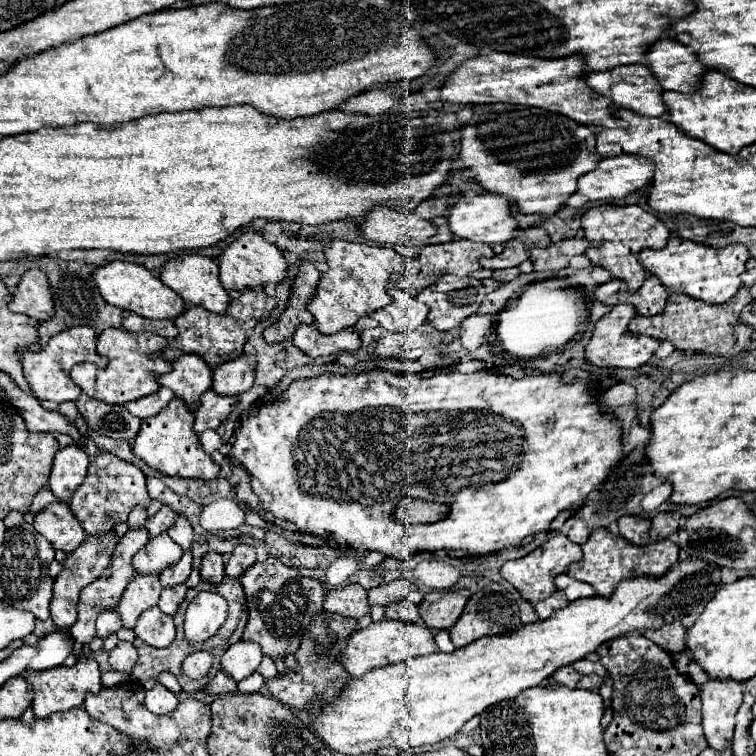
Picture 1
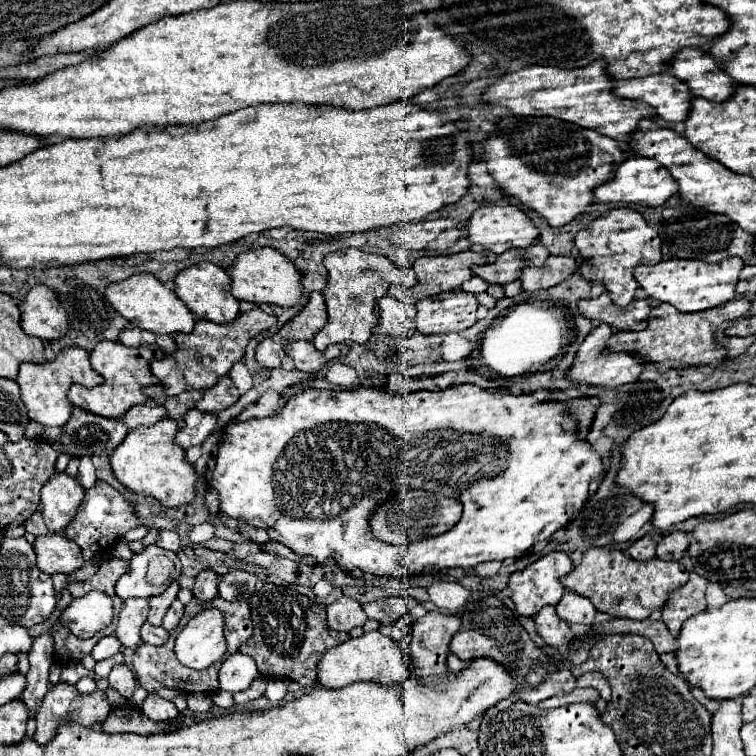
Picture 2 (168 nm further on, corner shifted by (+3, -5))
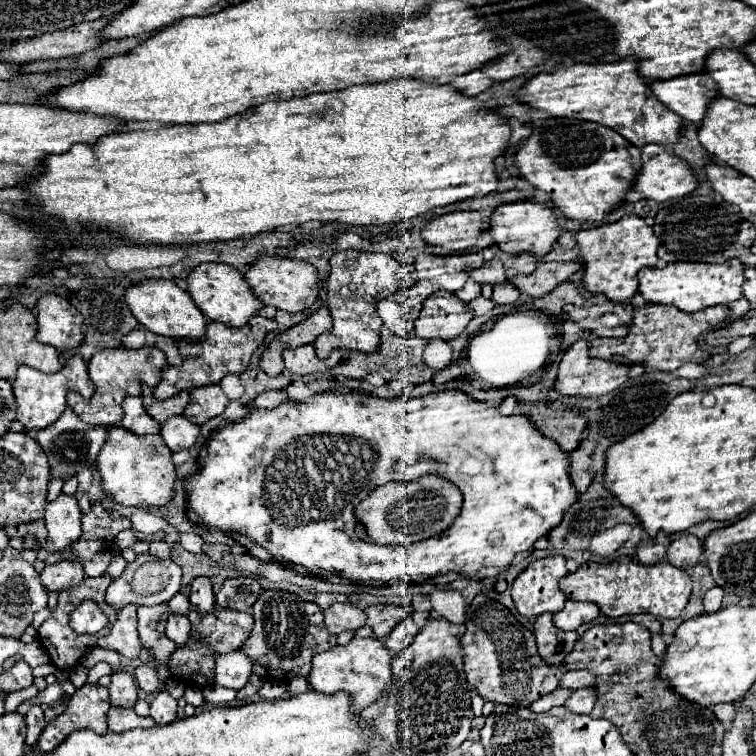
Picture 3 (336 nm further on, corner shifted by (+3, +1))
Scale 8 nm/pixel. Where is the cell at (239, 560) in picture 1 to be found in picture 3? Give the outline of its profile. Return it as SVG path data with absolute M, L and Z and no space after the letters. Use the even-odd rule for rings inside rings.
M252 576L244 578L228 578L220 592L216 594L216 604L224 608L234 608L234 610L244 610L250 612L258 594L260 594L260 584Z

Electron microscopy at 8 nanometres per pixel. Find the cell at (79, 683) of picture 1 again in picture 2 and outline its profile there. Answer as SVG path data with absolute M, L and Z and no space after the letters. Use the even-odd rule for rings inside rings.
M56 684L50 688L50 692L46 694L46 698L42 700L42 706L38 708L38 714L34 716L38 728L36 728L36 734L34 734L34 740L38 744L48 744L54 736L56 736L56 730L58 730L58 724L68 720L68 722L78 722L80 726L96 726L96 724L102 724L110 712L110 702L106 698L104 692L96 690L92 694L80 694L74 686L70 684Z

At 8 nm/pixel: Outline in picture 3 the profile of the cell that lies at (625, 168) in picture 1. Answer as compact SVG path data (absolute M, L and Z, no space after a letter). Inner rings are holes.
M646 144L642 148L642 160L632 190L642 194L646 200L664 202L680 198L696 188L696 178L690 166L662 146Z

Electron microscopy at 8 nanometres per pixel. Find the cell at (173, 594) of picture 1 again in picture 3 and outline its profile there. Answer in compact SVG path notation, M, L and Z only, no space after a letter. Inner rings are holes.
M168 614L166 634L176 644L184 644L188 640L188 632L190 632L190 622L188 622L188 618L184 614Z

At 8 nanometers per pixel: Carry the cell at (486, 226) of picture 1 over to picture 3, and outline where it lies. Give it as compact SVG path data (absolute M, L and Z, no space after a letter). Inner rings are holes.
M520 200L520 202L500 204L498 208L494 208L494 212L490 216L488 234L504 252L512 252L512 254L532 252L536 256L544 256L546 252L550 252L550 246L556 242L556 238L560 234L560 226L556 222L554 212L546 204Z

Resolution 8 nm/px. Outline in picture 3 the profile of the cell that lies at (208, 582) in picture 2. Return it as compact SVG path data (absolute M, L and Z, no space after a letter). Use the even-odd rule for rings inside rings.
M198 576L190 584L190 604L200 610L200 614L206 614L214 606L214 592L212 582L206 576Z

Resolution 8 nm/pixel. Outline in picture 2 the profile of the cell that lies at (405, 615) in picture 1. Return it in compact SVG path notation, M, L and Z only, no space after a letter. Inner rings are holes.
M404 614L394 626L392 626L392 638L404 648L410 640L410 632L412 632L412 622L410 622L410 614Z

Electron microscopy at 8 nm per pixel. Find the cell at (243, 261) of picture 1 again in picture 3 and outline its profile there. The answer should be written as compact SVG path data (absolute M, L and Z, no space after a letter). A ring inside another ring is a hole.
M260 256L246 272L244 272L244 280L248 282L250 290L254 292L254 296L264 302L264 304L272 304L280 310L286 312L300 312L310 308L310 304L316 300L318 296L318 272L310 262L298 260L298 258L276 258L276 256Z

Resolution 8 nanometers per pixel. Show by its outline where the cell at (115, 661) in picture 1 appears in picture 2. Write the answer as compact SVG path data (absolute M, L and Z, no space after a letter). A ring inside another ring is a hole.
M124 664L112 668L112 672L108 676L108 682L110 682L110 688L120 692L124 698L130 698L134 694L136 680L134 680L134 674L130 672L130 668L124 666Z

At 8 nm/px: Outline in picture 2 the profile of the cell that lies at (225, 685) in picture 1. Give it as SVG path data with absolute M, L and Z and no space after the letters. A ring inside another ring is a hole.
M206 692L188 694L188 710L192 712L208 712L212 708L212 698Z

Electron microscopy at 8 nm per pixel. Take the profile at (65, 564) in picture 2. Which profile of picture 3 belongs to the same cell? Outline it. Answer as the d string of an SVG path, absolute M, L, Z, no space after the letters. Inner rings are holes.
M60 560L56 564L48 564L40 572L40 582L46 590L64 590L68 586L74 586L84 578L82 564L78 560Z

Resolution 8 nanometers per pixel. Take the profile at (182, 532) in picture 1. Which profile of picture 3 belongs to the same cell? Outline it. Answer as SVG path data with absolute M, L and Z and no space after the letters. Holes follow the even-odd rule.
M154 540L154 542L150 542L150 552L154 554L154 556L158 556L158 558L170 558L170 546L168 546L168 542L164 542L164 540Z

